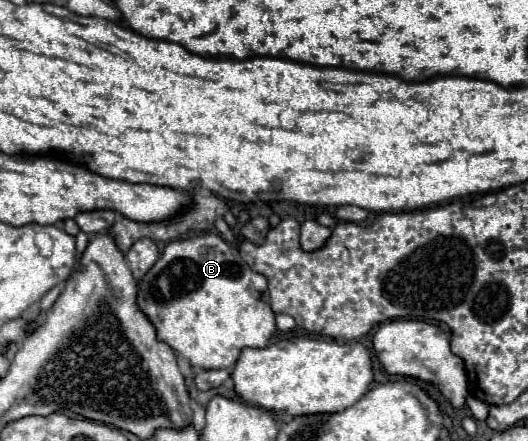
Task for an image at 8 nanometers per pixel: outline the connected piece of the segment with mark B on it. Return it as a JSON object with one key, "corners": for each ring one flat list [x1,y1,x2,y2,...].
{"corners":[[216,232,190,236,186,240,170,242,158,262,138,282,138,306,154,324,158,338,170,344,196,368,232,368,242,348,264,348,276,332,276,314,270,308,268,280,254,272,238,254,234,244,222,240]]}

